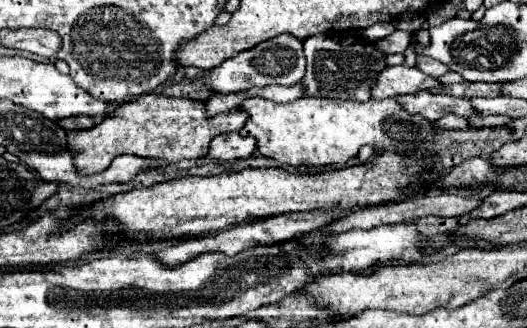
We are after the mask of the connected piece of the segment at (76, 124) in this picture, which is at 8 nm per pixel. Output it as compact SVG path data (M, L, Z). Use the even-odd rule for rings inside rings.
M79 115L79 117L69 117L69 119L63 119L59 121L59 125L67 131L85 131L85 129L91 129L95 125L93 117L87 117L87 115Z

